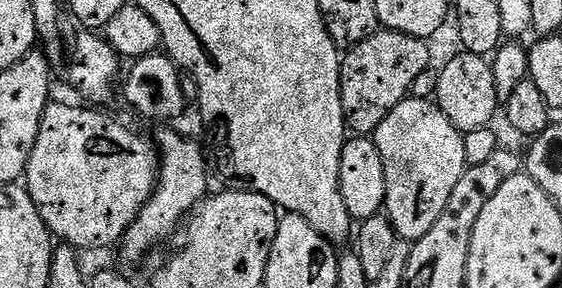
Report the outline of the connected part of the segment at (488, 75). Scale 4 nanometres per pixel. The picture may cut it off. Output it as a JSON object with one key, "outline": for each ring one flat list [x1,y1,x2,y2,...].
{"outline":[[459,51,456,57,451,57,438,70,439,81,436,83,434,100,439,110,457,127,460,133,466,135,478,129,488,128,491,120,501,109,497,87,494,85,492,62,487,57,479,57,476,53]]}

